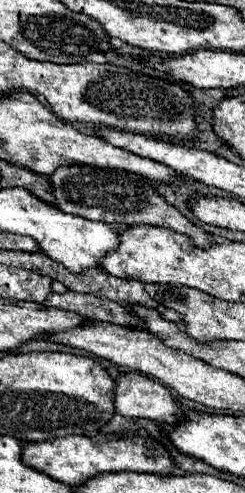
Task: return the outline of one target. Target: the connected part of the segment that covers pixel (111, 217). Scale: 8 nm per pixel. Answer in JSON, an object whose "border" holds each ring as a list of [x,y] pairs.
{"border":[[[61,166],[49,176],[51,192],[55,196],[55,206],[63,212],[83,216],[87,220],[99,220],[115,228],[133,226],[133,224],[151,224],[163,226],[175,232],[181,232],[193,240],[195,246],[211,246],[211,234],[197,228],[189,222],[177,208],[167,204],[149,182],[133,172],[113,170],[113,168],[93,168],[93,166]]]}

